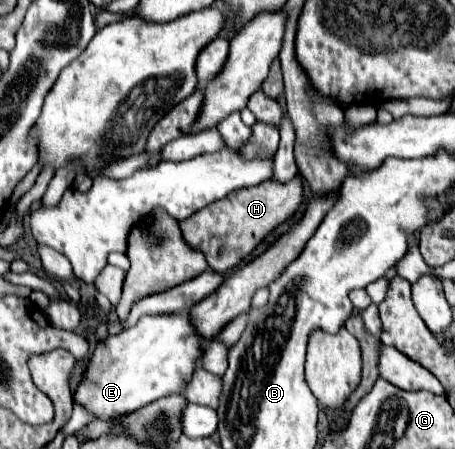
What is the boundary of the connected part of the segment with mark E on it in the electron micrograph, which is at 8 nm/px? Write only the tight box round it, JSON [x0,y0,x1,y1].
[73,309,201,419]

